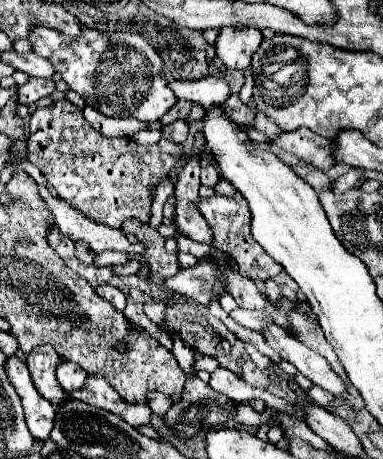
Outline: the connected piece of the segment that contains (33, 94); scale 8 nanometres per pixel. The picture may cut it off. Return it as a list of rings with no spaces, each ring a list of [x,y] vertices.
[[[32,77],[28,83],[18,87],[18,99],[22,105],[30,105],[30,103],[36,103],[38,99],[42,99],[46,95],[52,95],[54,91],[56,91],[56,85],[52,79]]]

